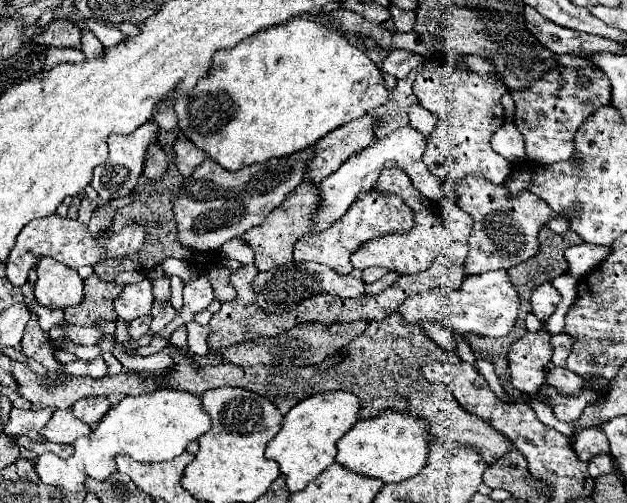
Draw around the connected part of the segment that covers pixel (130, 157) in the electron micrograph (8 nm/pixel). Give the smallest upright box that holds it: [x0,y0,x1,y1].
[91,123,157,199]

